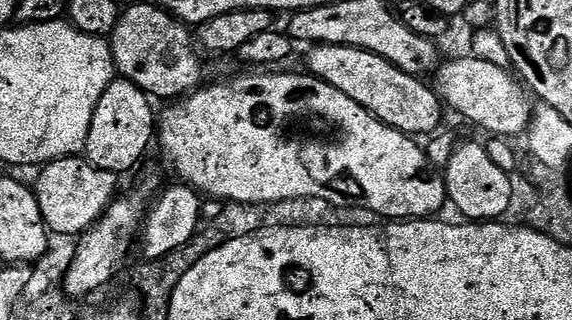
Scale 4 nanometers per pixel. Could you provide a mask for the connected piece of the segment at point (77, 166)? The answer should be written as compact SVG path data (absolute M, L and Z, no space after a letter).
M71 155L67 159L55 159L42 164L37 174L39 176L33 182L33 190L37 205L41 205L41 217L52 236L82 236L83 232L91 230L103 218L117 195L116 172L97 169L86 157Z

